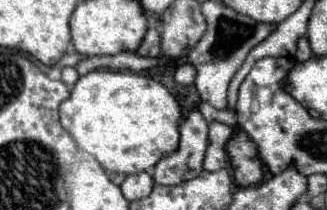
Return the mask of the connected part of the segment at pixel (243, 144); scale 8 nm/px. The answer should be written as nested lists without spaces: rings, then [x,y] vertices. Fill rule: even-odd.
[[[235,131],[235,135],[225,143],[225,153],[229,155],[233,179],[239,187],[251,187],[263,181],[265,173],[257,143],[245,131]]]

